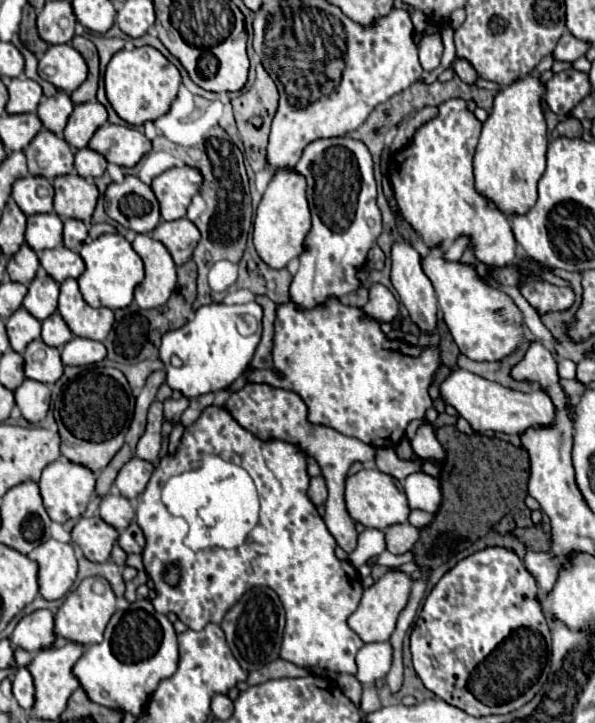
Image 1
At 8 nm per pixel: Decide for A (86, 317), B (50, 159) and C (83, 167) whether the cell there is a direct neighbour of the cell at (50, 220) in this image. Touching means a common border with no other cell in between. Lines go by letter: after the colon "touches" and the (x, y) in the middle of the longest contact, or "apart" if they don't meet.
A: apart
B: apart
C: apart

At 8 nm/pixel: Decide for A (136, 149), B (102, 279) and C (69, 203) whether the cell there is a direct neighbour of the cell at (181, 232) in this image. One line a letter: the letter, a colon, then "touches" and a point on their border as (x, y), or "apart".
A: apart
B: apart
C: apart

